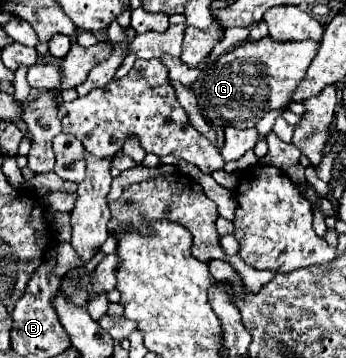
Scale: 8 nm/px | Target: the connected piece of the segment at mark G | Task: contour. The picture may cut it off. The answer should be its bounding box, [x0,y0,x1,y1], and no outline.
[193,36,319,128]

